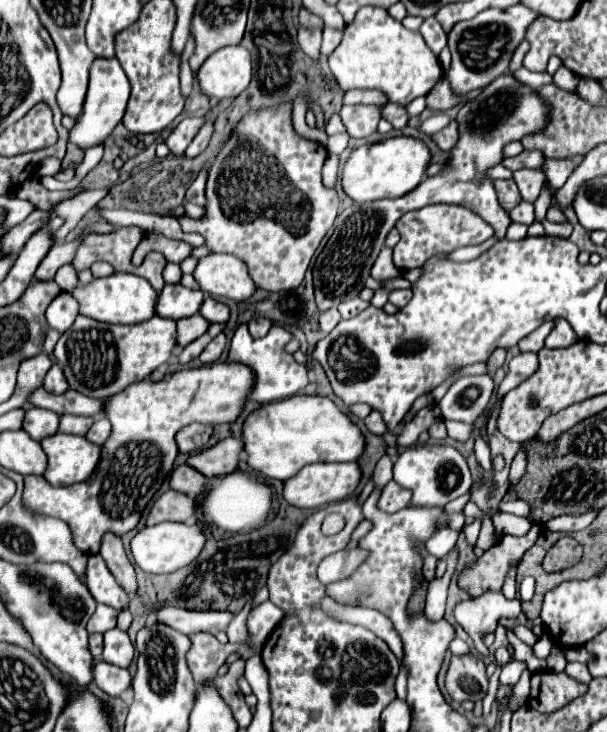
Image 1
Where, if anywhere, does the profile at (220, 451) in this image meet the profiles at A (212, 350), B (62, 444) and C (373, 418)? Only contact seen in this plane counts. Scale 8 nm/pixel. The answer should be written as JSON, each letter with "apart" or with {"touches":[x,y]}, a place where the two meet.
{"A":"apart","B":"apart","C":"apart"}

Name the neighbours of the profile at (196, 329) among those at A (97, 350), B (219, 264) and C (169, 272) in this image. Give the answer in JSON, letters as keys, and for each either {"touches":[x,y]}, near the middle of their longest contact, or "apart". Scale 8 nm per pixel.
{"A":{"touches":[176,332]},"B":"apart","C":"apart"}

